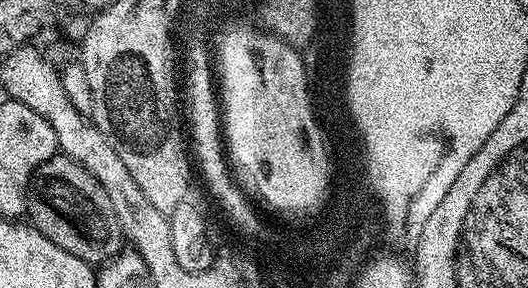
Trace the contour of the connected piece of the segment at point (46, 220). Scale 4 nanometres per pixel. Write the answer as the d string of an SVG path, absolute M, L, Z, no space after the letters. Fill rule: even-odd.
M56 154L45 160L34 171L26 202L25 215L33 228L44 234L48 242L56 242L60 250L76 254L85 264L101 266L123 251L122 227L108 194L104 194L104 186L72 158Z

